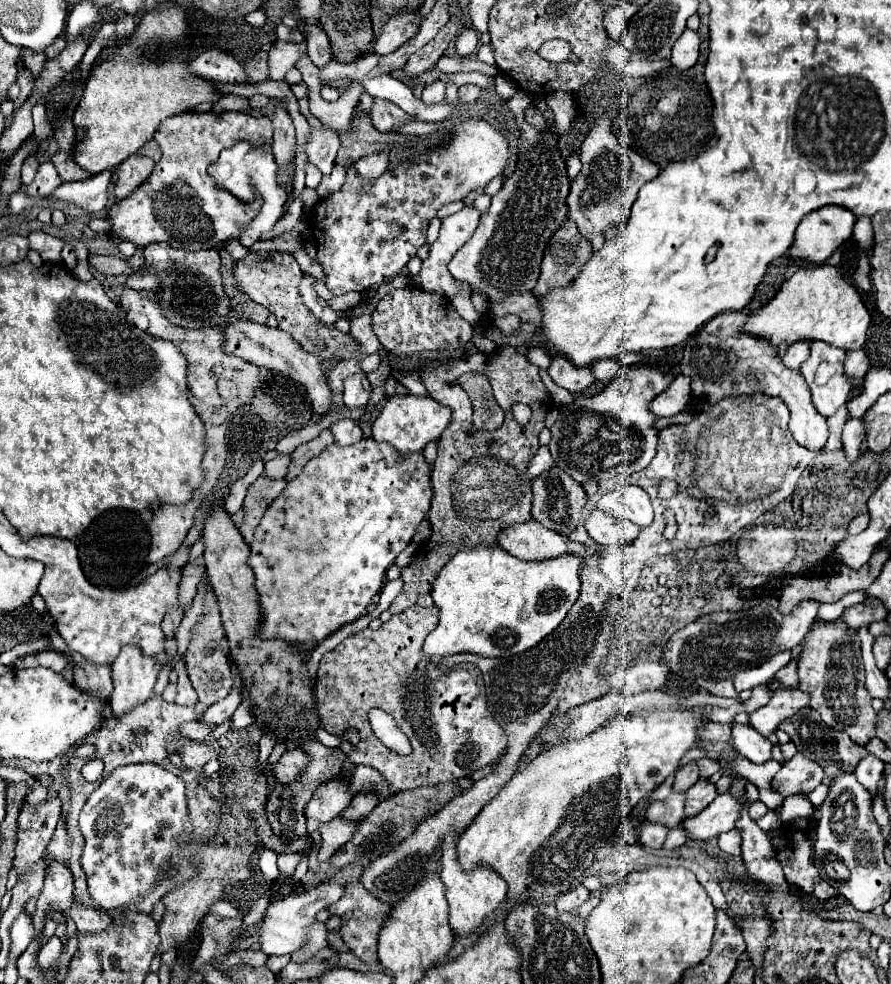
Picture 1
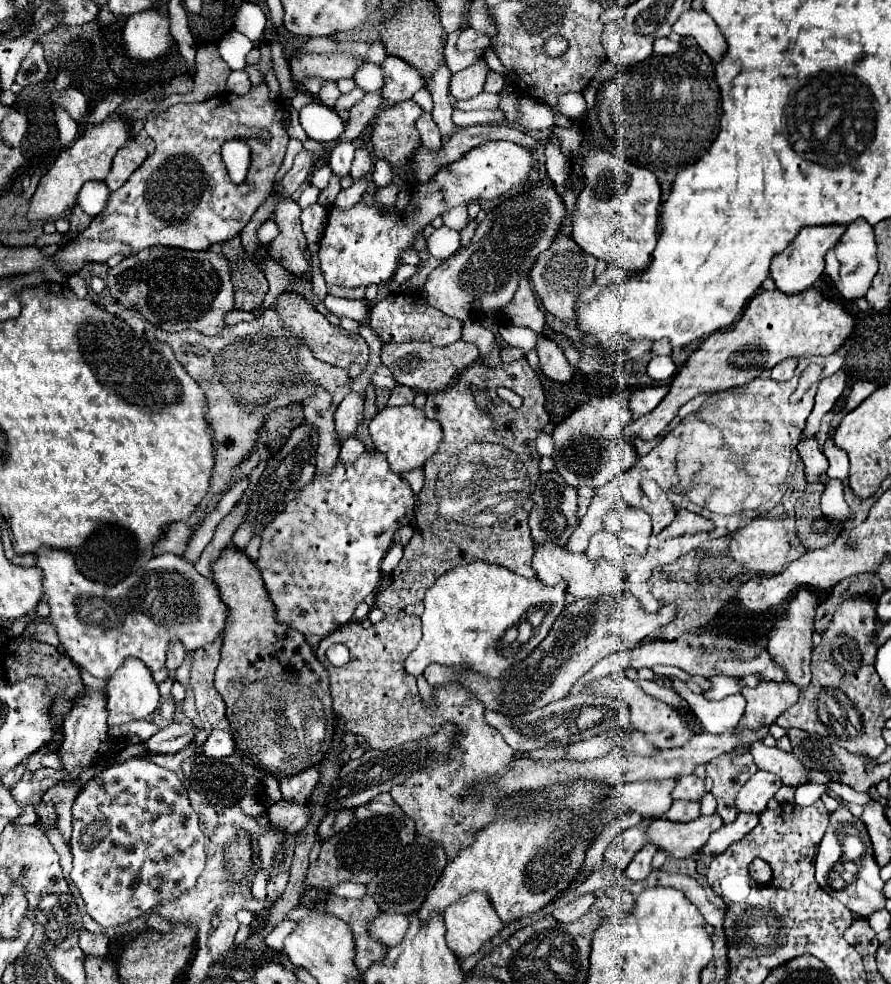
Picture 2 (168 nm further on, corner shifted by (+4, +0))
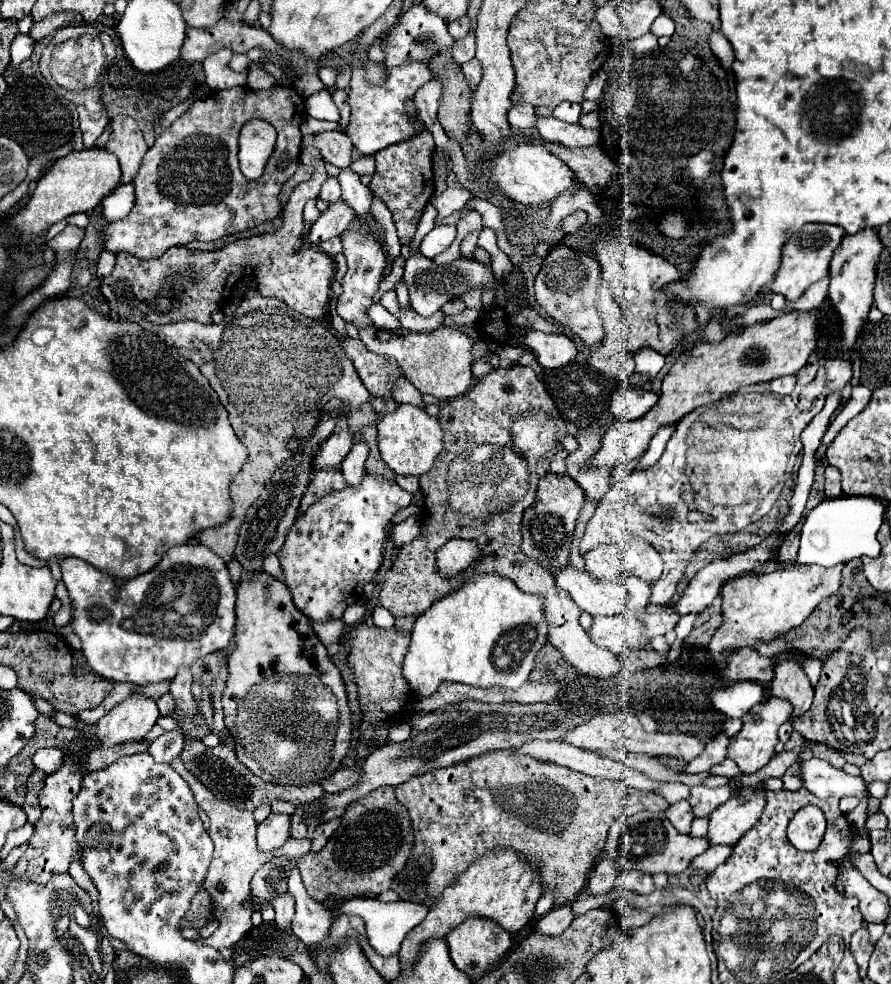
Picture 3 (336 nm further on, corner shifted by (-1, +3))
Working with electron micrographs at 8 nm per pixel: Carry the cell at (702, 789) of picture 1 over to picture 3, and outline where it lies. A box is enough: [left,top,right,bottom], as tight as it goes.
[666,800,694,834]

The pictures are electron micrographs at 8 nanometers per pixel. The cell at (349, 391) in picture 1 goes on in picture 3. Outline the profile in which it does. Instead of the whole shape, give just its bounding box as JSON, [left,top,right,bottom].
[314,426,354,470]

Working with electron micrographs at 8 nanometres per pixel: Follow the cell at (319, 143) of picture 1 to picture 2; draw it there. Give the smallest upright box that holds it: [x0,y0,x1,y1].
[311,165,331,191]

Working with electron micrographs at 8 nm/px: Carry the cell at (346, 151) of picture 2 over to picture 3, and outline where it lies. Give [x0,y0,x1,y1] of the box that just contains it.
[340,166,372,220]

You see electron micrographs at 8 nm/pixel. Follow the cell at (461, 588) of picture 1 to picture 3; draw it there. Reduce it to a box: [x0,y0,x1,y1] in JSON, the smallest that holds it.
[402,574,548,696]

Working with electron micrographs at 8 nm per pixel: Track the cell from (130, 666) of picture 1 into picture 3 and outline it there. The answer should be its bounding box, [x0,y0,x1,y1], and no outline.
[96,692,160,748]

